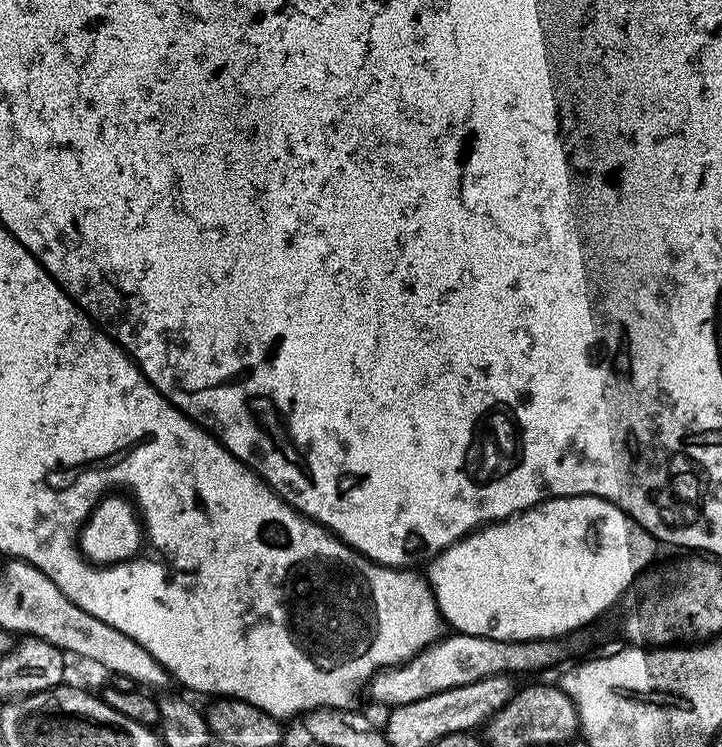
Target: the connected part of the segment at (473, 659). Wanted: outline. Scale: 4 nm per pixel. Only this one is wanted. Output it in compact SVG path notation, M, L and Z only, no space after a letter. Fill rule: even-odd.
M448 634L443 638L423 648L414 658L410 658L404 664L397 664L383 668L376 673L366 685L369 692L380 704L388 704L389 709L394 709L399 704L418 702L418 698L430 698L430 694L438 694L442 690L450 690L454 686L466 686L470 682L478 682L482 678L502 676L505 674L517 674L516 672L542 672L546 668L552 668L564 656L564 648L559 639L555 640L495 640L494 638L482 638L481 636L465 636L463 634Z

